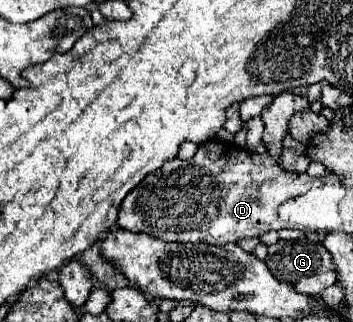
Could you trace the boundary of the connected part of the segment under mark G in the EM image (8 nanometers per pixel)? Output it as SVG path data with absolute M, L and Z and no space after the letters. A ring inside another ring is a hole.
M277 240L275 244L269 246L269 254L265 258L267 268L271 270L271 274L275 274L275 278L279 278L281 282L291 284L299 294L319 294L321 290L325 290L327 286L335 284L335 264L331 262L331 256L327 254L325 246L321 242L311 242L311 240Z

